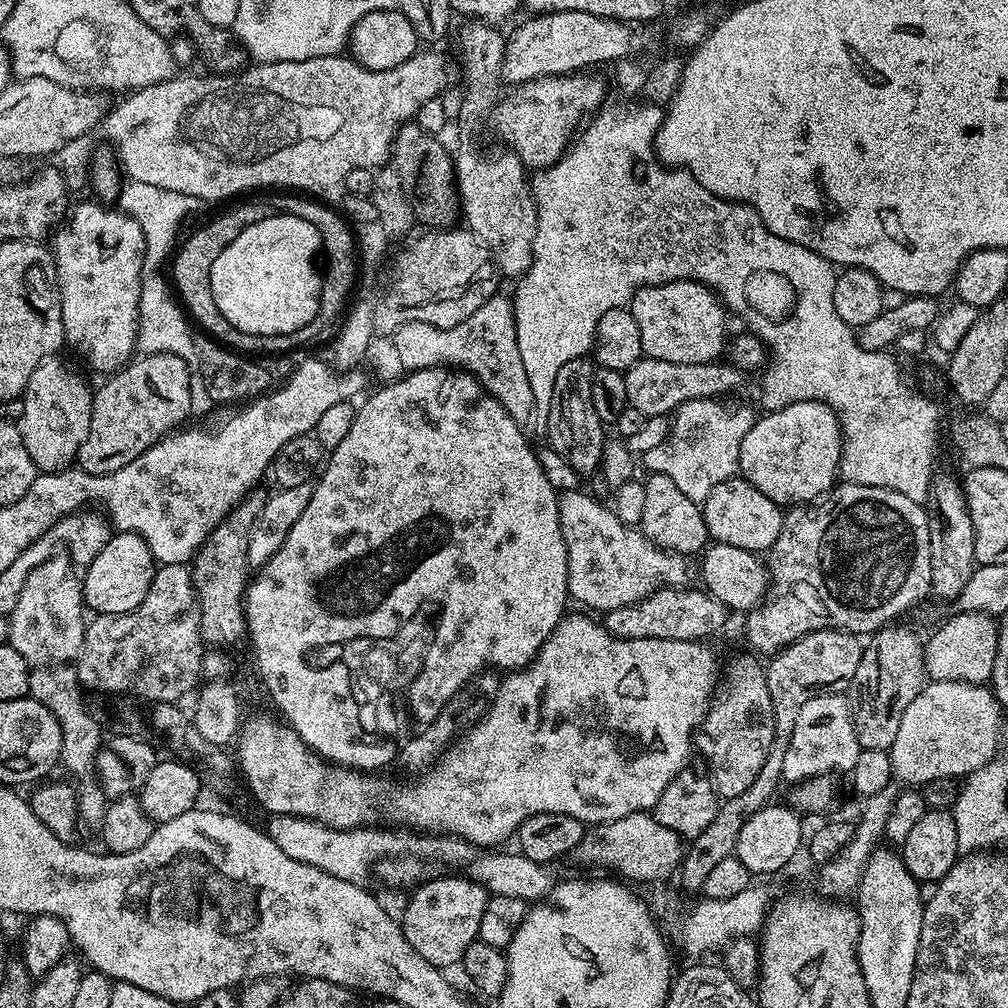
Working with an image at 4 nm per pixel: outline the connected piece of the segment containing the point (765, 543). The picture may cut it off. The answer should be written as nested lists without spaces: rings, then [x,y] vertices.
[[[733,478],[714,486],[705,498],[702,511],[706,530],[715,543],[738,546],[747,552],[767,553],[774,546],[782,530],[784,512],[781,505],[775,504],[762,490],[758,490],[748,480]]]

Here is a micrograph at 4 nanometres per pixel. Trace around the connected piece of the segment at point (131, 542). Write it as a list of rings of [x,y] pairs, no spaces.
[[[116,532],[109,535],[102,550],[92,557],[83,573],[85,605],[101,616],[121,616],[132,612],[146,598],[157,567],[150,546],[146,546],[141,536],[133,532]]]

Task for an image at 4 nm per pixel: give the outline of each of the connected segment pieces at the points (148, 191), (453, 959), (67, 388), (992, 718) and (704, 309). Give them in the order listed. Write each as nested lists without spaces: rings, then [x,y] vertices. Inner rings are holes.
[[[128,180],[120,189],[118,208],[130,218],[134,218],[138,226],[142,226],[144,235],[144,257],[140,275],[140,301],[138,302],[140,321],[136,331],[137,349],[146,356],[174,354],[183,360],[195,361],[196,336],[194,331],[192,332],[193,325],[170,287],[170,280],[166,275],[166,261],[177,247],[178,237],[181,235],[180,223],[191,212],[202,208],[202,201],[190,194],[180,194],[178,190],[166,190],[162,186],[152,186],[150,182]]]
[[[464,874],[426,880],[419,885],[421,888],[409,898],[408,905],[404,908],[404,920],[402,916],[404,937],[406,942],[410,942],[410,946],[414,946],[418,954],[422,954],[422,958],[426,958],[426,962],[430,962],[435,968],[448,970],[451,964],[459,965],[460,959],[466,954],[466,946],[470,946],[470,942],[478,939],[478,926],[482,926],[482,910],[486,910],[490,893],[483,884],[468,879]]]
[[[60,356],[48,357],[35,368],[20,402],[22,403],[22,414],[18,417],[18,423],[22,440],[26,445],[26,450],[30,453],[31,461],[41,473],[60,472],[64,468],[71,467],[90,428],[93,391],[61,358]]]
[[[932,680],[906,706],[890,749],[892,780],[900,786],[932,786],[936,779],[969,776],[996,757],[1001,747],[1002,709],[991,687],[957,680]]]
[[[675,280],[665,284],[651,284],[645,288],[637,288],[630,301],[630,311],[634,314],[634,322],[638,322],[644,356],[662,362],[710,364],[719,361],[720,351],[723,348],[725,351],[724,316],[726,317],[726,309],[720,303],[720,297],[705,284],[699,284],[697,280]]]

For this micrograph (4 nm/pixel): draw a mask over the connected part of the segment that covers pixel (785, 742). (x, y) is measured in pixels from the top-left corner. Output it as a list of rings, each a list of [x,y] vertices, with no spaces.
[[[840,629],[826,631],[812,631],[798,639],[782,651],[775,653],[765,667],[767,685],[770,691],[770,700],[774,707],[774,740],[770,742],[770,754],[766,762],[762,762],[762,770],[750,782],[747,790],[742,794],[734,794],[734,798],[723,801],[717,807],[714,819],[710,826],[702,830],[702,834],[691,837],[690,843],[683,849],[683,856],[678,867],[680,884],[684,888],[703,889],[706,877],[711,873],[713,866],[722,862],[722,858],[733,855],[738,842],[738,833],[758,810],[767,804],[773,803],[776,787],[784,780],[782,766],[786,750],[788,750],[790,736],[794,732],[794,725],[804,704],[813,697],[817,690],[834,688],[836,684],[848,684],[854,676],[858,664],[861,662],[863,643],[853,633],[843,632]]]

